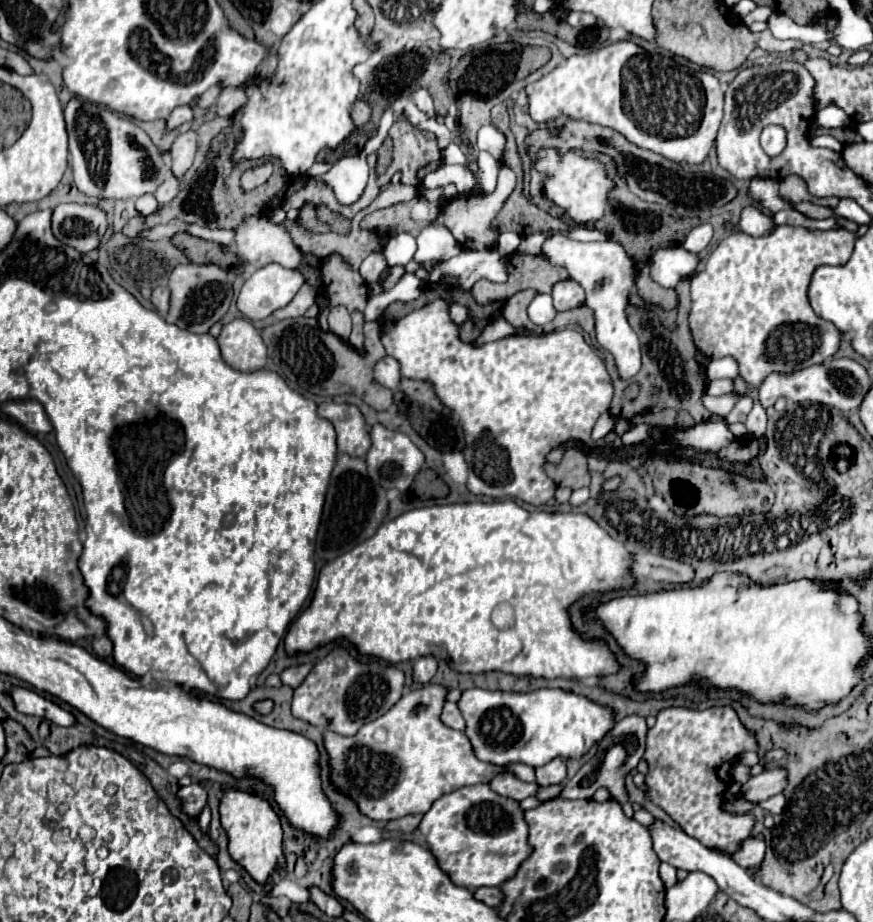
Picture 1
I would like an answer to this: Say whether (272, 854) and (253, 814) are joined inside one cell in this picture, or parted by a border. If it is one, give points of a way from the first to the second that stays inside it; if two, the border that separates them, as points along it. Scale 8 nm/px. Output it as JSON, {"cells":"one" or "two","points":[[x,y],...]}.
{"cells":"one","points":[[268,846],[255,825]]}

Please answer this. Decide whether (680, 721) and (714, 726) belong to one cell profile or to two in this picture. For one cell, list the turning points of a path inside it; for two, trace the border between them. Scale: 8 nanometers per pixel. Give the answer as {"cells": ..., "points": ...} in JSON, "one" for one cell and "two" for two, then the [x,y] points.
{"cells":"one","points":[[698,729]]}

